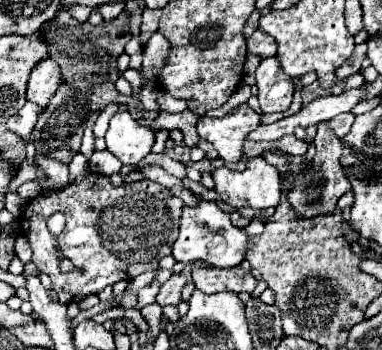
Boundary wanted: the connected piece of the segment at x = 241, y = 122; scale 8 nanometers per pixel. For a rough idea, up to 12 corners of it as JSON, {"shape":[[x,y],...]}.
{"shape":[[247,103],[196,124],[226,164],[242,158],[248,132],[260,124]]}

